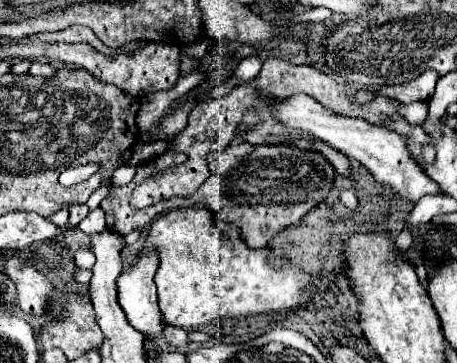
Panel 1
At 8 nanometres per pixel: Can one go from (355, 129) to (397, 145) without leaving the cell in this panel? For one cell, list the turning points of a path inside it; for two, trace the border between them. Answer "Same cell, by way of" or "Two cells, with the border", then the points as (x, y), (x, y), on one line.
Same cell, by way of (375, 137)

